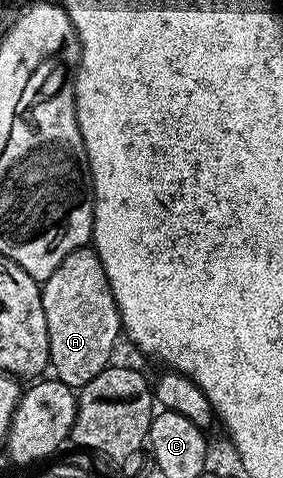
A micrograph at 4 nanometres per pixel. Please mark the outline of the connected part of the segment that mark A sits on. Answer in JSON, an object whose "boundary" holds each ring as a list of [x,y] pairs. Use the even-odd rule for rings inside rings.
{"boundary":[[[85,246],[66,254],[58,270],[43,281],[40,297],[46,314],[51,371],[56,371],[53,372],[55,379],[73,390],[84,388],[86,382],[98,378],[98,374],[113,363],[112,351],[116,348],[116,339],[122,336],[120,311],[95,247]]]}

